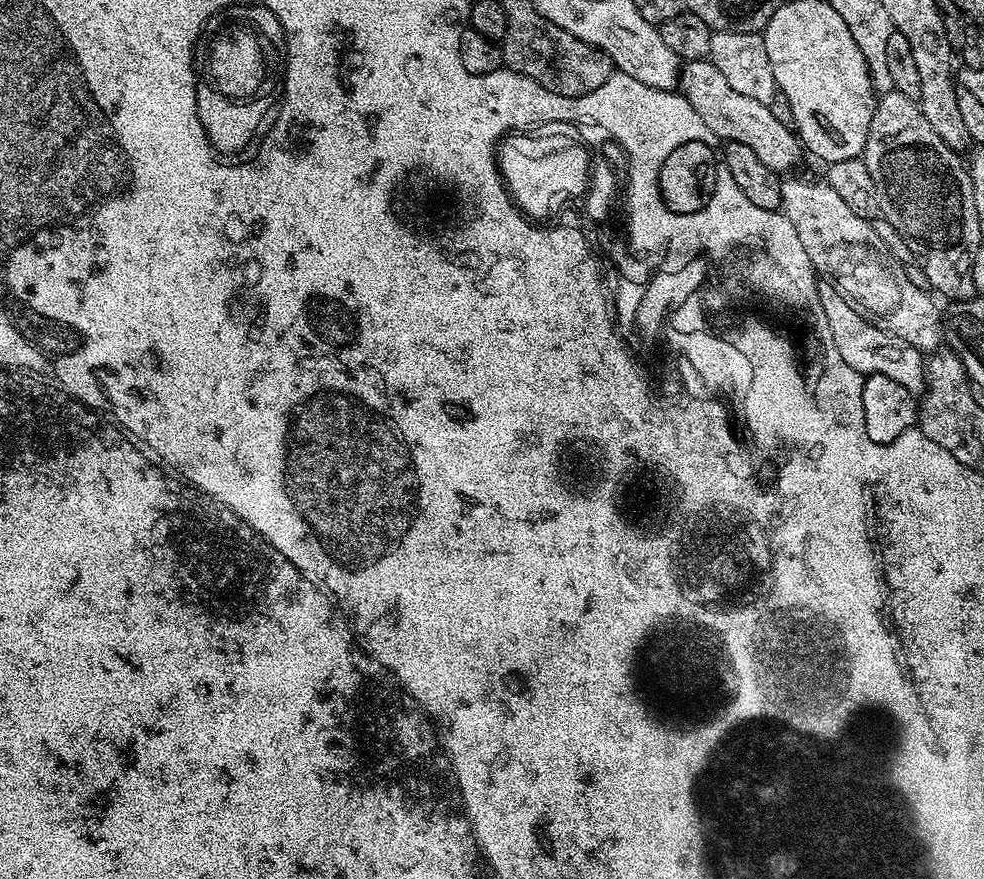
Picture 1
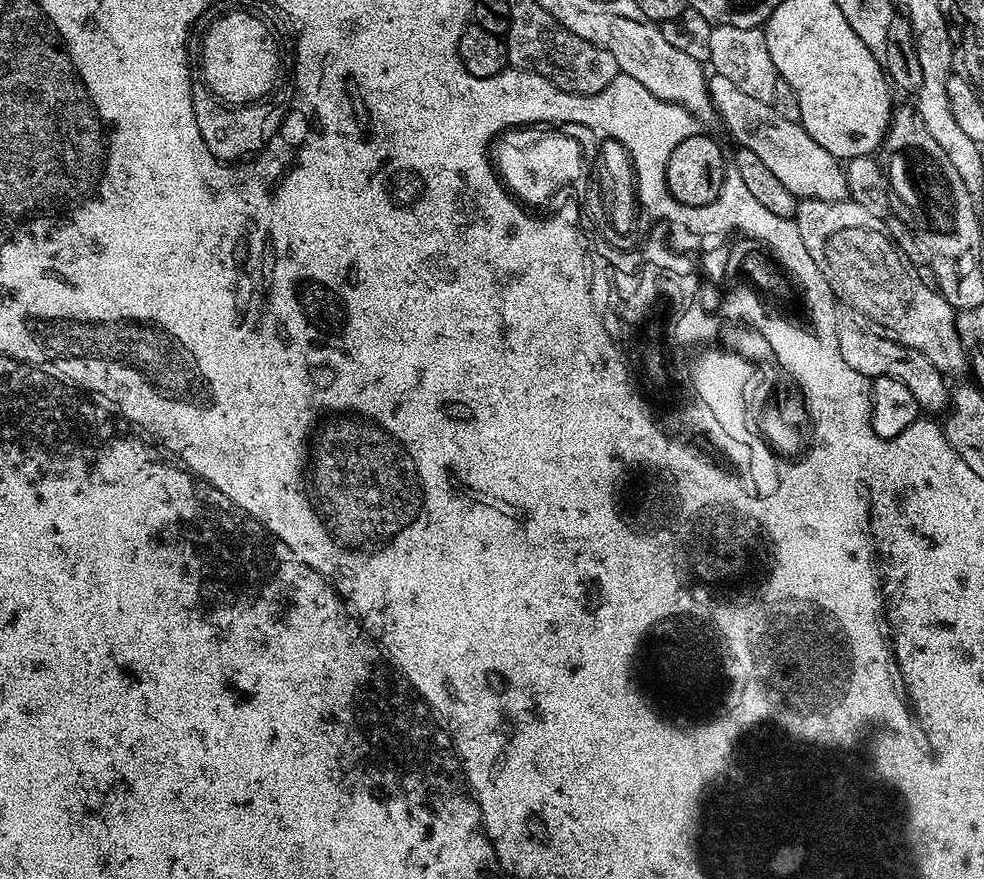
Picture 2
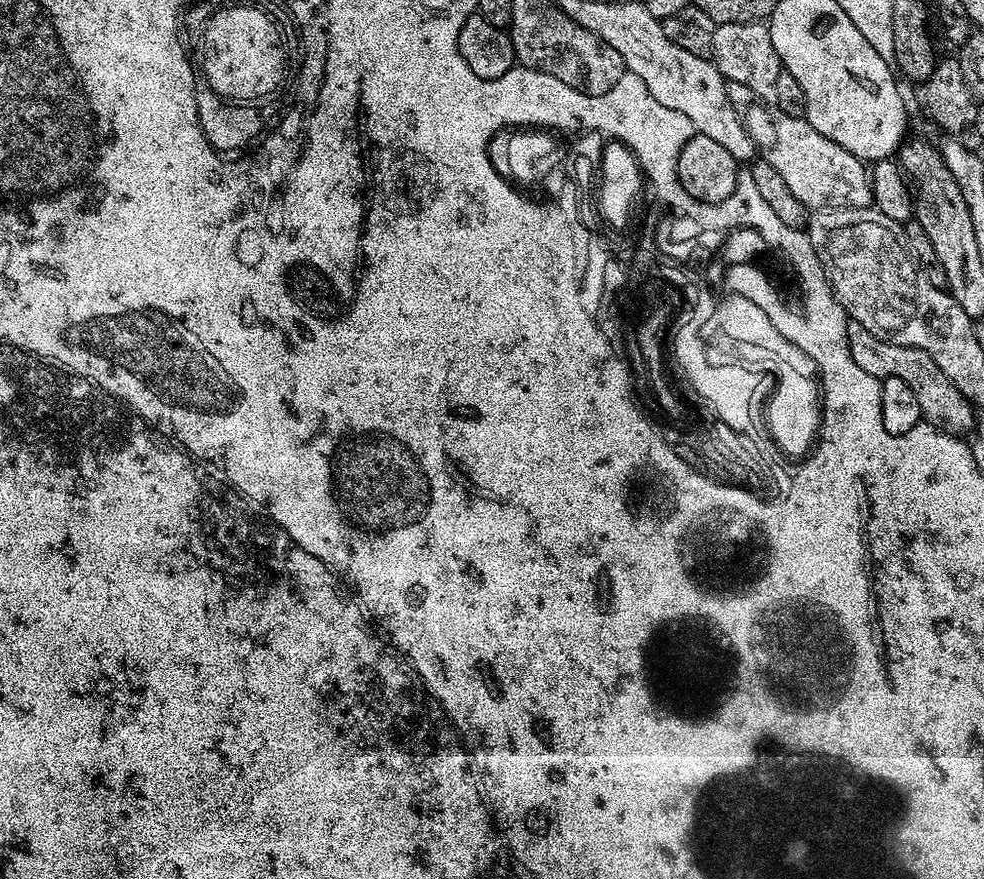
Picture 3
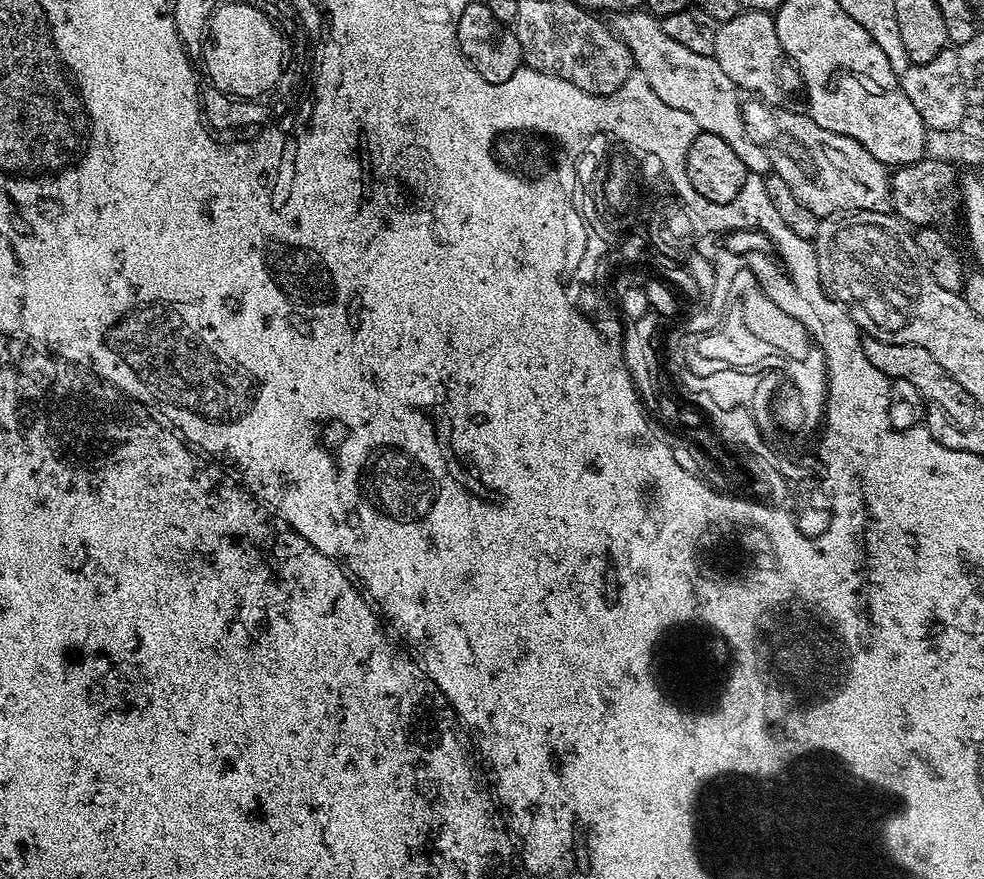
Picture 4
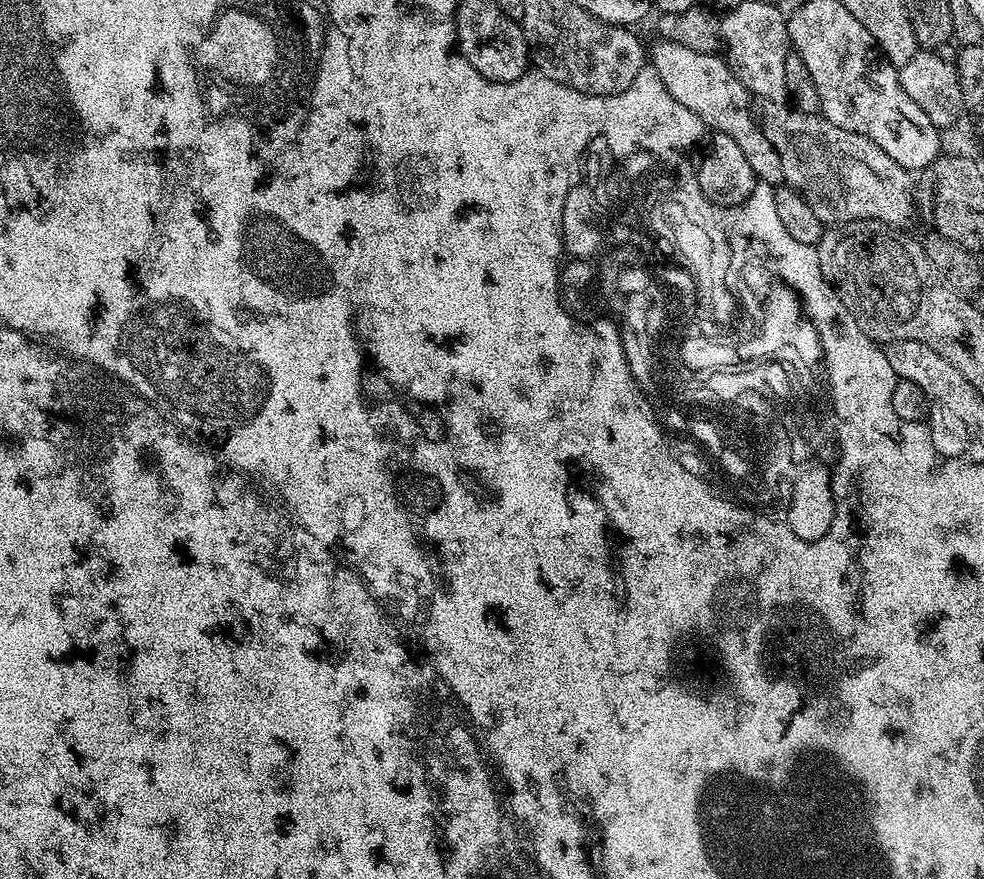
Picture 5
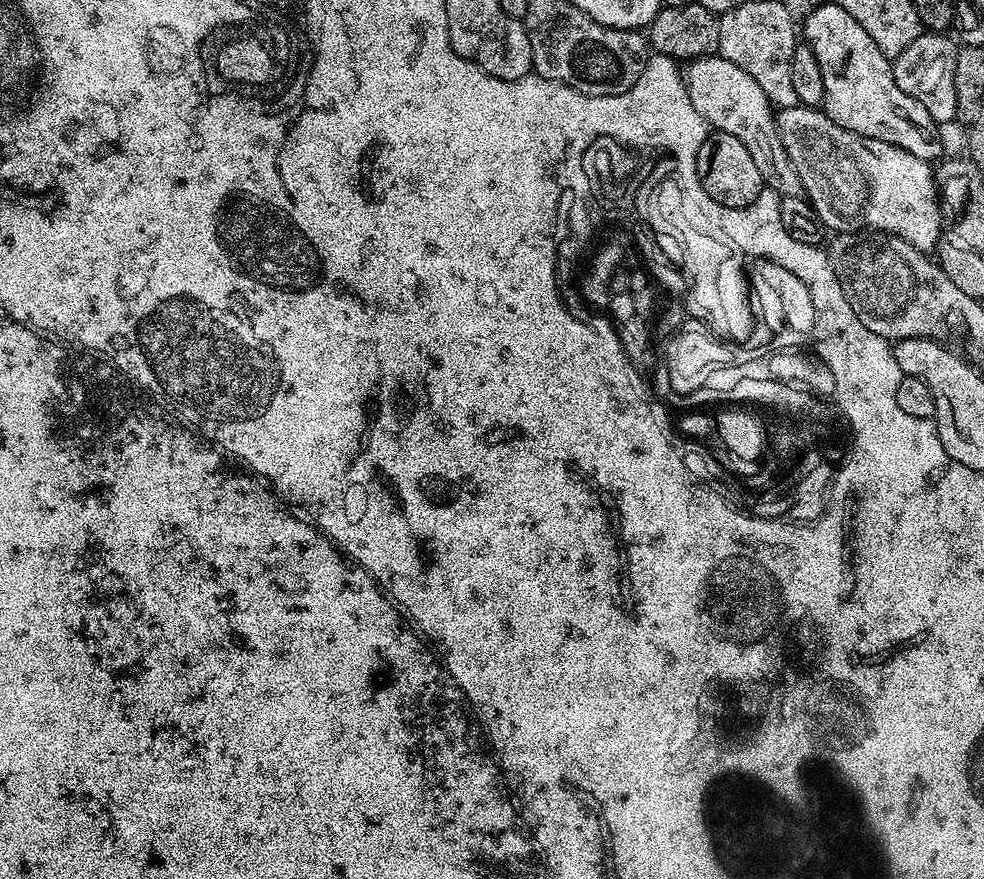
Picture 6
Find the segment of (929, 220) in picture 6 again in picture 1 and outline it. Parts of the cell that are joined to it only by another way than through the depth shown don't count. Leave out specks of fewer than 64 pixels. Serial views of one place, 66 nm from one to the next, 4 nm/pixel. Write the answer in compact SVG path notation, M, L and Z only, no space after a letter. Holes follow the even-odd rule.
M711 59L687 61L680 73L678 88L690 106L698 110L698 118L710 126L717 141L733 140L742 142L742 146L750 146L750 150L754 150L754 154L758 154L758 158L777 174L784 174L787 168L799 162L802 145L795 131L789 125L778 122L769 105L754 102L754 98L746 98L746 94L738 94L738 90L733 90L722 75L722 70L718 70Z

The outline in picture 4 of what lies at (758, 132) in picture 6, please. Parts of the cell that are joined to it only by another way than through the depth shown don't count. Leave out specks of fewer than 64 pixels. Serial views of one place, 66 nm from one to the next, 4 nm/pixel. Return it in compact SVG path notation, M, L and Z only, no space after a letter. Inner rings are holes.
M625 10L611 17L610 27L621 36L632 55L633 65L646 74L646 82L654 86L654 94L662 98L666 106L686 110L694 118L697 129L710 134L718 134L734 149L734 154L742 158L749 172L768 174L772 163L766 150L757 140L750 138L744 121L742 92L730 78L726 78L722 66L718 66L715 56L694 54L679 42L674 42L660 29L660 20L647 10Z

